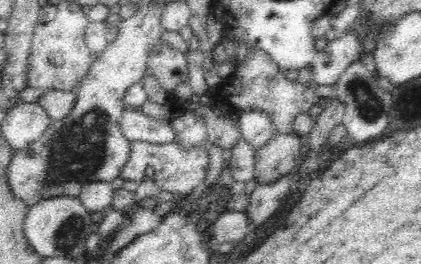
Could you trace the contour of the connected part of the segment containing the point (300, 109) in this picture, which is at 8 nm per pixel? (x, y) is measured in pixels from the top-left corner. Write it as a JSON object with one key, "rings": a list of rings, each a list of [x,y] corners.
{"rings":[[[253,48],[248,51],[245,60],[237,64],[236,71],[223,80],[214,96],[219,103],[229,106],[231,112],[236,114],[250,109],[261,110],[267,114],[278,132],[292,134],[291,122],[316,104],[315,93],[303,83],[287,80],[285,72],[278,68],[266,52]]]}

